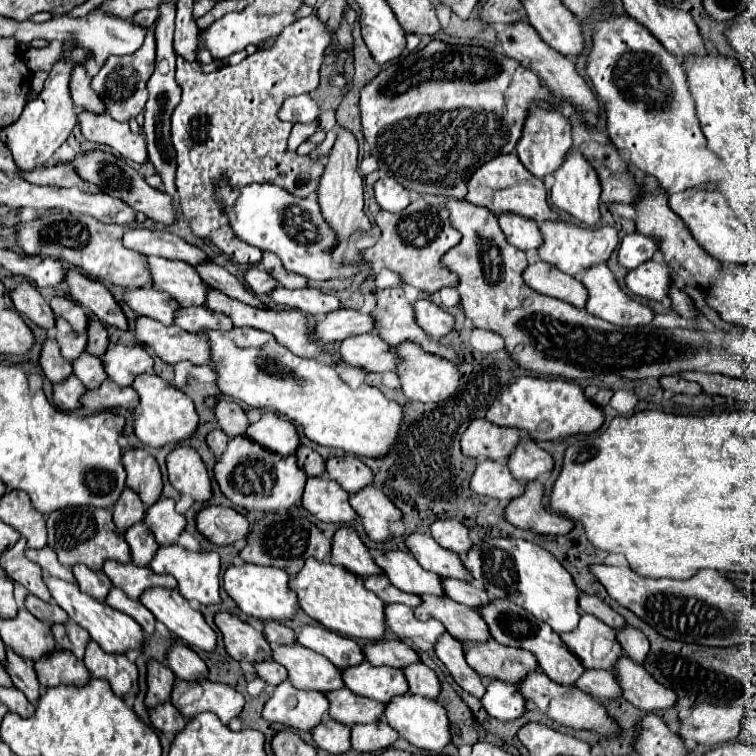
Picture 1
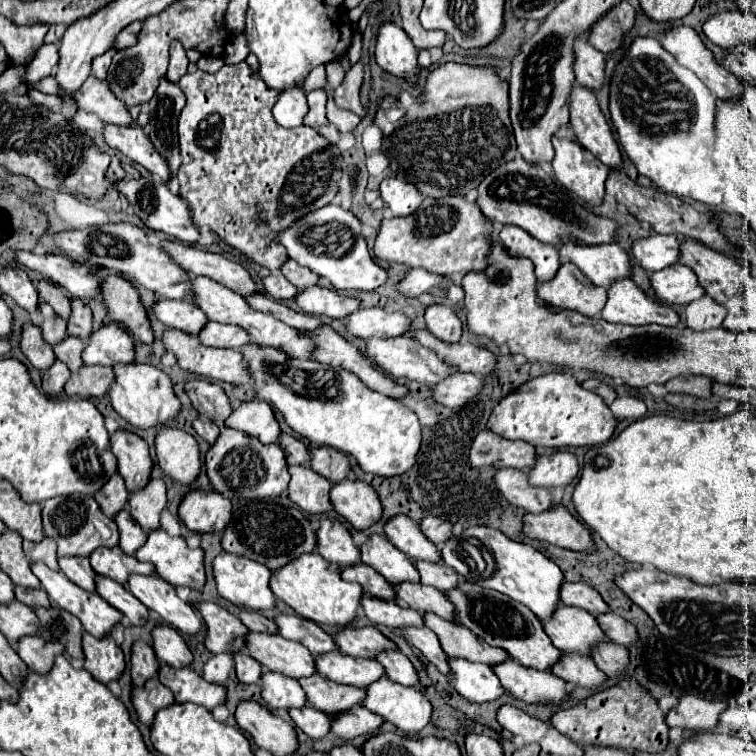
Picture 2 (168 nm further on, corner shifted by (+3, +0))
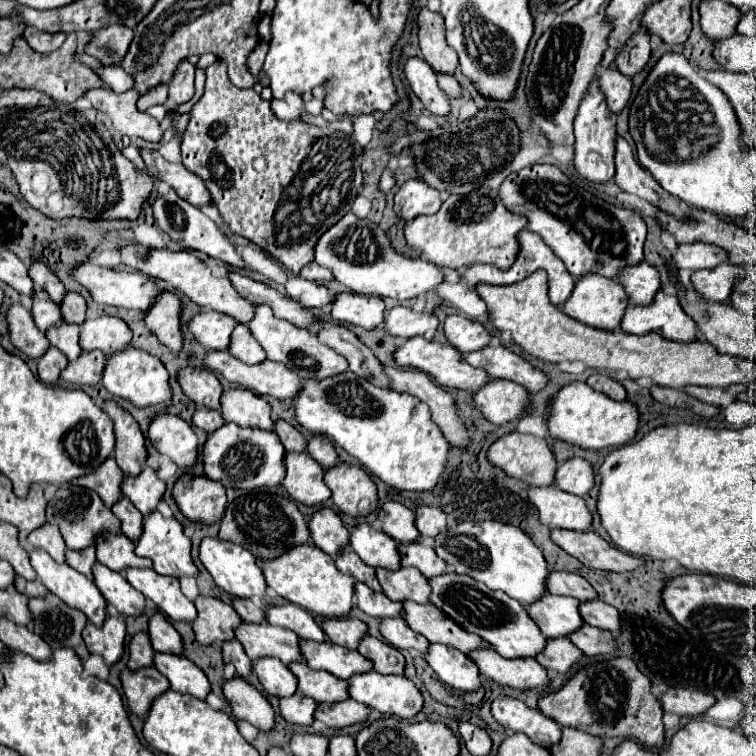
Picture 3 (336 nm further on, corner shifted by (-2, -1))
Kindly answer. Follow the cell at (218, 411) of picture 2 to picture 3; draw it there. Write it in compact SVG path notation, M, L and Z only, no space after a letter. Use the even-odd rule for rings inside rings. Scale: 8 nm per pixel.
M180 367L178 369L178 383L182 391L196 403L204 405L208 409L220 409L220 397L222 397L222 385L218 377L200 367Z

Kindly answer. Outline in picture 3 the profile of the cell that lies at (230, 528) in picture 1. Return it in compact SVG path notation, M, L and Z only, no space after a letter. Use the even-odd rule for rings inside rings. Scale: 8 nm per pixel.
M190 473L182 475L176 481L172 497L180 511L196 523L210 525L216 519L220 519L226 509L224 485Z

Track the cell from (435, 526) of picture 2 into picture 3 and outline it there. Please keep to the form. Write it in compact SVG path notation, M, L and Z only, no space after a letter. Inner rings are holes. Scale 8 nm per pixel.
M418 505L414 509L416 515L416 529L420 537L436 537L438 533L446 531L446 513L438 507Z

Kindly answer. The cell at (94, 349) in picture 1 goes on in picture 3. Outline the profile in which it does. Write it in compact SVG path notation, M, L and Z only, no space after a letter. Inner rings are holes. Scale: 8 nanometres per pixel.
M66 293L62 303L60 303L60 315L66 323L76 323L82 325L86 319L86 301L80 293Z

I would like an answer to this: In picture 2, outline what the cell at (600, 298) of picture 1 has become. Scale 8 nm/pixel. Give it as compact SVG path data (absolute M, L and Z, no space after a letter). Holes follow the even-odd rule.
M629 278L615 280L607 288L607 304L603 306L601 318L607 322L631 326L675 326L679 322L679 316L667 304L661 304L643 294Z

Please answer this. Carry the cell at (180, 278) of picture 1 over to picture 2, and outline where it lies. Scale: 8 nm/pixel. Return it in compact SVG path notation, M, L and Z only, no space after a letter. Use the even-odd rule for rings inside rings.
M191 276L191 292L193 292L193 304L199 304L199 308L203 308L203 312L207 314L209 320L215 320L215 322L221 322L221 324L237 324L251 336L253 342L257 342L261 346L281 348L283 352L287 352L293 358L301 358L301 360L311 358L313 344L307 338L303 338L295 328L289 328L281 320L273 318L271 314L263 314L263 312L253 310L243 300L243 296L239 296L237 292L231 292L227 286L215 282L207 276Z

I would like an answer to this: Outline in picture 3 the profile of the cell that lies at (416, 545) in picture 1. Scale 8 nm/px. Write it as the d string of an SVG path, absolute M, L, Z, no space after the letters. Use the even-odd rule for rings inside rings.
M386 501L378 511L378 521L382 523L382 531L396 543L410 543L418 539L414 513L398 501Z

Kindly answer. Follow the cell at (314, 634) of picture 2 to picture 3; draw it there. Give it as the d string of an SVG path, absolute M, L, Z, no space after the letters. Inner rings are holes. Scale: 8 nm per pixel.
M284 603L284 605L270 605L266 607L266 621L272 625L280 625L286 629L292 629L298 637L302 639L310 639L310 641L326 641L324 631L320 629L320 625L312 619L312 615L292 603Z

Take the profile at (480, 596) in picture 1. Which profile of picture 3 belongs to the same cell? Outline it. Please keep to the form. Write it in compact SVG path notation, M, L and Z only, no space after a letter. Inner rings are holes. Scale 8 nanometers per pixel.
M422 541L414 543L400 543L398 545L400 561L406 567L416 567L426 579L438 577L446 573L446 563L440 561L440 557L434 553L432 547L426 547Z

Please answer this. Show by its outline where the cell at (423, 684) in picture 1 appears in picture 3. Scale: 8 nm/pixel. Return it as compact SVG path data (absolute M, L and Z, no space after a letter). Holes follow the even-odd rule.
M372 635L362 637L358 651L366 659L372 661L372 669L378 673L386 673L386 675L402 675L404 673L404 655L396 647L384 643Z

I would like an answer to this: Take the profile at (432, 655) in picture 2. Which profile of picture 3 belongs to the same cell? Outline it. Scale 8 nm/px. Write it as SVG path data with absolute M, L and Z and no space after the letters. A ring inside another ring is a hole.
M402 617L382 619L380 633L396 649L418 649L420 653L426 653L428 649L428 639L424 639L420 633L414 633Z

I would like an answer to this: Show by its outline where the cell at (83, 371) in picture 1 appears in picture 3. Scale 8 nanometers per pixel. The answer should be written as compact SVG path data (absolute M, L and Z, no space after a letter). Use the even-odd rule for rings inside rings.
M60 321L46 331L46 337L48 337L50 345L58 347L70 361L74 361L82 351L78 345L78 325Z

